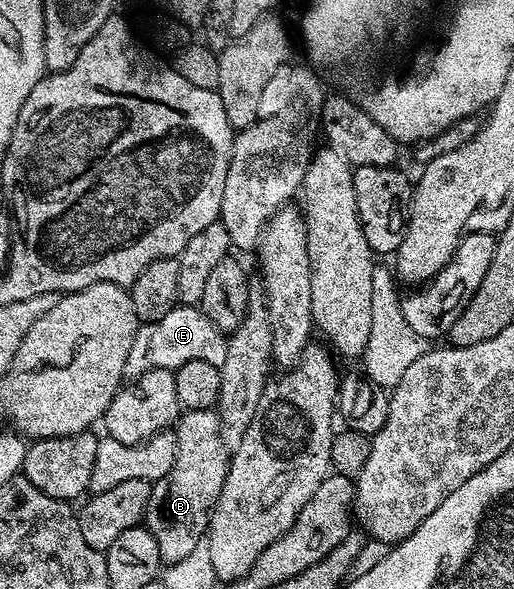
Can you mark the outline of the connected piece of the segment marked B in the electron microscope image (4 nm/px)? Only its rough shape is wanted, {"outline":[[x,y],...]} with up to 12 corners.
{"outline":[[212,408],[182,411],[144,527],[166,565],[209,530],[230,449]]}

